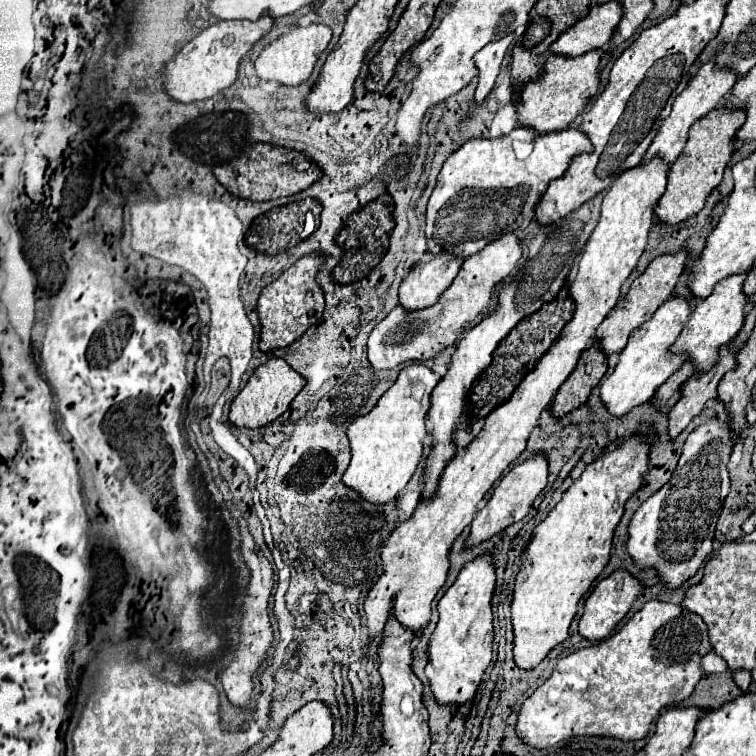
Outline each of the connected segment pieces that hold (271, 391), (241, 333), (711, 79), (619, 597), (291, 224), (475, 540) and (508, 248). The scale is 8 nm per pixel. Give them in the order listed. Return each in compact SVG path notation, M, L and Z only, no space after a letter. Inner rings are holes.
M273 357L253 371L247 385L233 399L231 411L229 411L229 421L237 427L247 427L247 429L265 427L289 409L289 403L303 389L303 385L305 385L305 379L297 371L293 371L289 365L285 365L283 359Z
M185 187L165 199L139 201L137 205L131 205L131 229L131 245L135 251L157 257L169 265L177 265L205 285L211 309L205 375L209 375L219 357L227 357L233 381L241 381L241 375L251 361L253 325L249 323L239 299L239 275L245 269L247 257L241 255L237 247L241 221L235 211L227 203L207 197L203 191Z
M713 61L705 63L705 65L699 69L699 73L695 75L695 79L693 79L693 81L685 87L685 91L681 91L681 95L675 99L673 109L671 109L667 121L659 125L657 135L653 137L649 149L645 151L645 155L643 155L643 159L641 159L641 165L643 165L643 163L649 163L655 155L659 155L665 163L671 165L671 163L679 157L679 153L683 151L683 145L685 145L685 141L687 141L687 133L689 133L691 125L693 125L695 121L699 121L701 117L705 117L711 109L715 109L715 107L723 101L725 93L731 91L731 87L733 87L733 83L735 83L737 79L739 79L739 77L733 75L733 73L729 73L729 69L717 69L717 67L713 65Z
M625 569L613 571L607 579L599 581L597 587L587 597L585 607L583 607L583 615L579 619L579 635L589 641L605 639L617 627L617 623L629 613L633 601L637 599L637 595L641 591L643 591L643 585L629 571L625 571Z
M301 199L259 215L247 231L253 249L265 255L273 255L297 245L301 241L301 231L307 213L313 213L315 221L319 221L319 201Z
M533 455L527 461L523 461L521 465L513 467L509 473L505 473L499 487L493 491L493 497L489 499L489 503L473 519L469 537L465 539L465 547L475 547L475 545L499 535L511 523L521 521L529 513L537 495L545 489L545 485L547 485L547 461L545 461L543 455Z
M507 233L495 241L491 241L483 251L467 257L457 273L457 277L453 279L453 283L449 285L449 289L443 291L439 303L435 303L433 307L427 307L427 309L421 309L421 311L413 311L413 313L407 313L401 305L397 305L367 337L367 361L375 367L375 369L393 369L401 363L407 363L407 361L423 361L423 359L429 359L433 357L435 353L443 351L445 347L449 345L455 345L459 341L459 335L465 333L467 329L471 329L475 325L475 315L479 313L485 313L493 307L495 303L495 297L497 297L497 285L505 279L505 277L511 277L517 263L521 259L521 247L519 247L519 239L515 237L515 233Z

